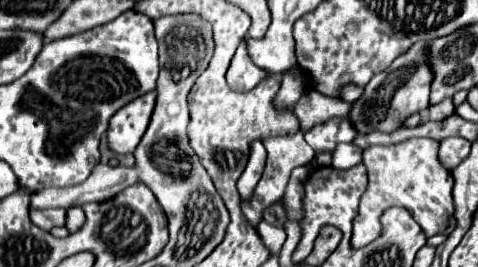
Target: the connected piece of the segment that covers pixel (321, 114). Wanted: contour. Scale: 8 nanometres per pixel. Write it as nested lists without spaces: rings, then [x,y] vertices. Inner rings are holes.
[[[304,91],[300,101],[294,105],[294,113],[300,119],[300,129],[306,133],[316,123],[324,123],[332,117],[348,117],[352,105],[342,99],[326,97],[318,91]]]

